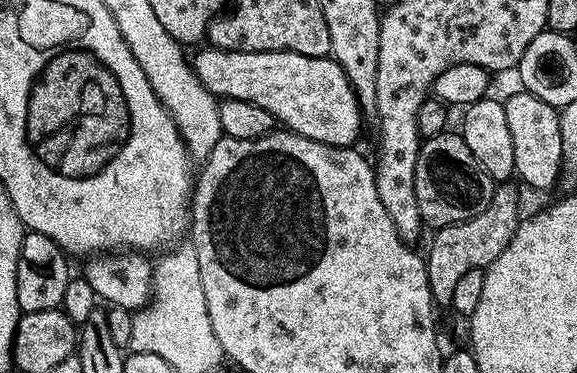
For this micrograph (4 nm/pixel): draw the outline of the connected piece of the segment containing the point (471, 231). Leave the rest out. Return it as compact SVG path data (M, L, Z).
M505 182L494 187L487 210L475 214L475 218L448 224L446 228L436 229L432 233L434 236L429 244L429 252L427 251L425 269L429 275L434 305L452 305L459 278L471 270L488 268L491 262L495 262L495 258L499 258L499 254L503 254L503 250L507 250L507 242L515 238L515 230L523 219L523 211L521 212L521 204L517 201L517 192L511 185L512 183Z

